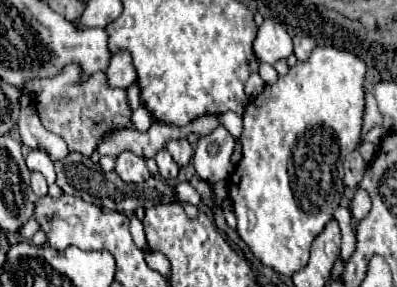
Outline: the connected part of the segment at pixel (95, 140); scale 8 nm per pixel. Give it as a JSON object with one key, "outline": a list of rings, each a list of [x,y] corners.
{"outline":[[[67,64],[53,78],[27,80],[21,90],[33,96],[41,124],[49,132],[61,136],[71,152],[79,152],[81,156],[89,158],[105,140],[105,136],[123,128],[133,128],[133,124],[125,88],[111,88],[105,72],[95,72],[85,80],[83,76],[85,74],[79,64]]]}

